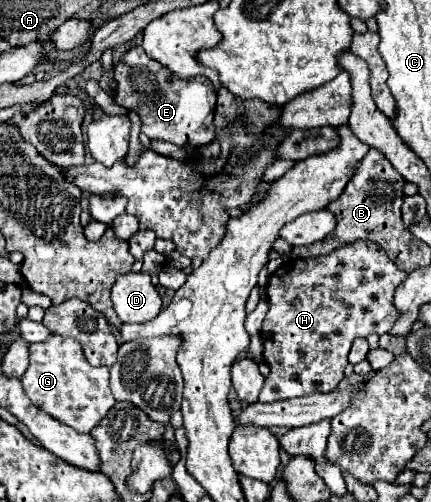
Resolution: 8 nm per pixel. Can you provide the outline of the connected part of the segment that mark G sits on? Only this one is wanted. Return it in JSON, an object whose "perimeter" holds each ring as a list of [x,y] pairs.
{"perimeter":[[[50,336],[46,342],[30,344],[30,366],[22,376],[22,386],[32,404],[42,408],[46,414],[68,424],[76,432],[90,432],[116,404],[108,378],[110,368],[92,368],[76,340]]]}

